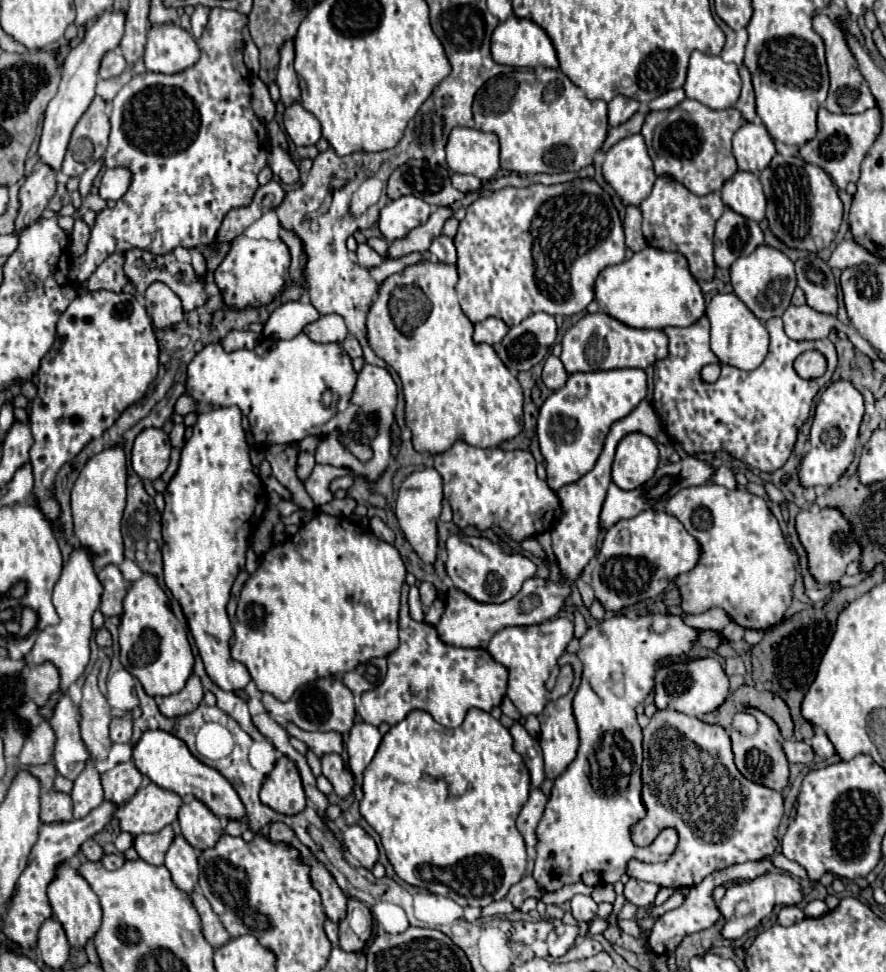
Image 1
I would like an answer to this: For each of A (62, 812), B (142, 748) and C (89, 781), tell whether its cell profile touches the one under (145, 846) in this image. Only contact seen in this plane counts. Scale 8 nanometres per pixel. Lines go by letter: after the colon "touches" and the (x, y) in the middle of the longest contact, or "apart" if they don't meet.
A: apart
B: apart
C: apart

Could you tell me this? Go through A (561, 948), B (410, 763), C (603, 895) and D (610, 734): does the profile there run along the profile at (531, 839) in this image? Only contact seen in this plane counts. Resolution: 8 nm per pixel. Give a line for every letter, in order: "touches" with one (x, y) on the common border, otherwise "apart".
A: apart
B: touches (516, 819)
C: apart
D: touches (539, 824)

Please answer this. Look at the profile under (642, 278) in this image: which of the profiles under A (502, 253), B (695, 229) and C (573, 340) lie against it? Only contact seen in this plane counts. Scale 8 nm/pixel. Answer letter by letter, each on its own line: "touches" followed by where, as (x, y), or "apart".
A: touches (601, 271)
B: touches (679, 253)
C: touches (629, 325)

